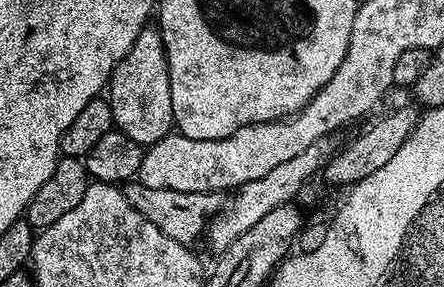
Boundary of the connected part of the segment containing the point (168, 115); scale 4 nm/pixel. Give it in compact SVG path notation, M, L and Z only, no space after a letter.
M145 26L128 56L113 71L106 88L106 98L112 107L115 126L122 133L126 133L126 137L141 145L151 145L173 134L168 48L164 46L155 26Z

